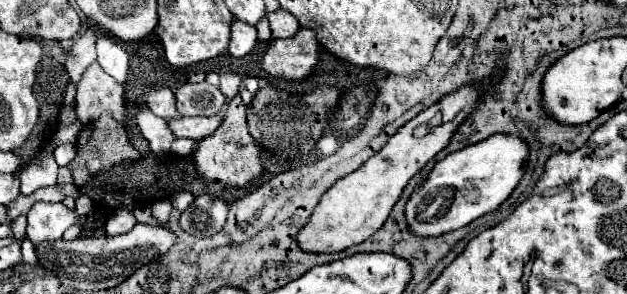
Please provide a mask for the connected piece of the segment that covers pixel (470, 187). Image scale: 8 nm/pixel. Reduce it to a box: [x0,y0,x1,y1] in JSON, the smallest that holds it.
[406,135,528,237]

